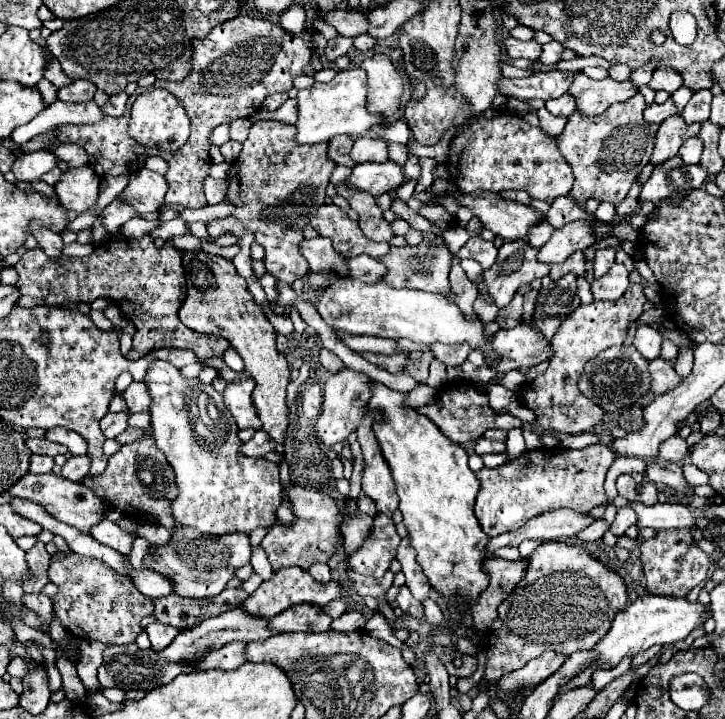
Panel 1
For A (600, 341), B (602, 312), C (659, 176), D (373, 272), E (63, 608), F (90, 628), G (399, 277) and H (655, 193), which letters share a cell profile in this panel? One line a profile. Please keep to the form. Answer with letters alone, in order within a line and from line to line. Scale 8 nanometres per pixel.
A B
C H
D
E F
G

